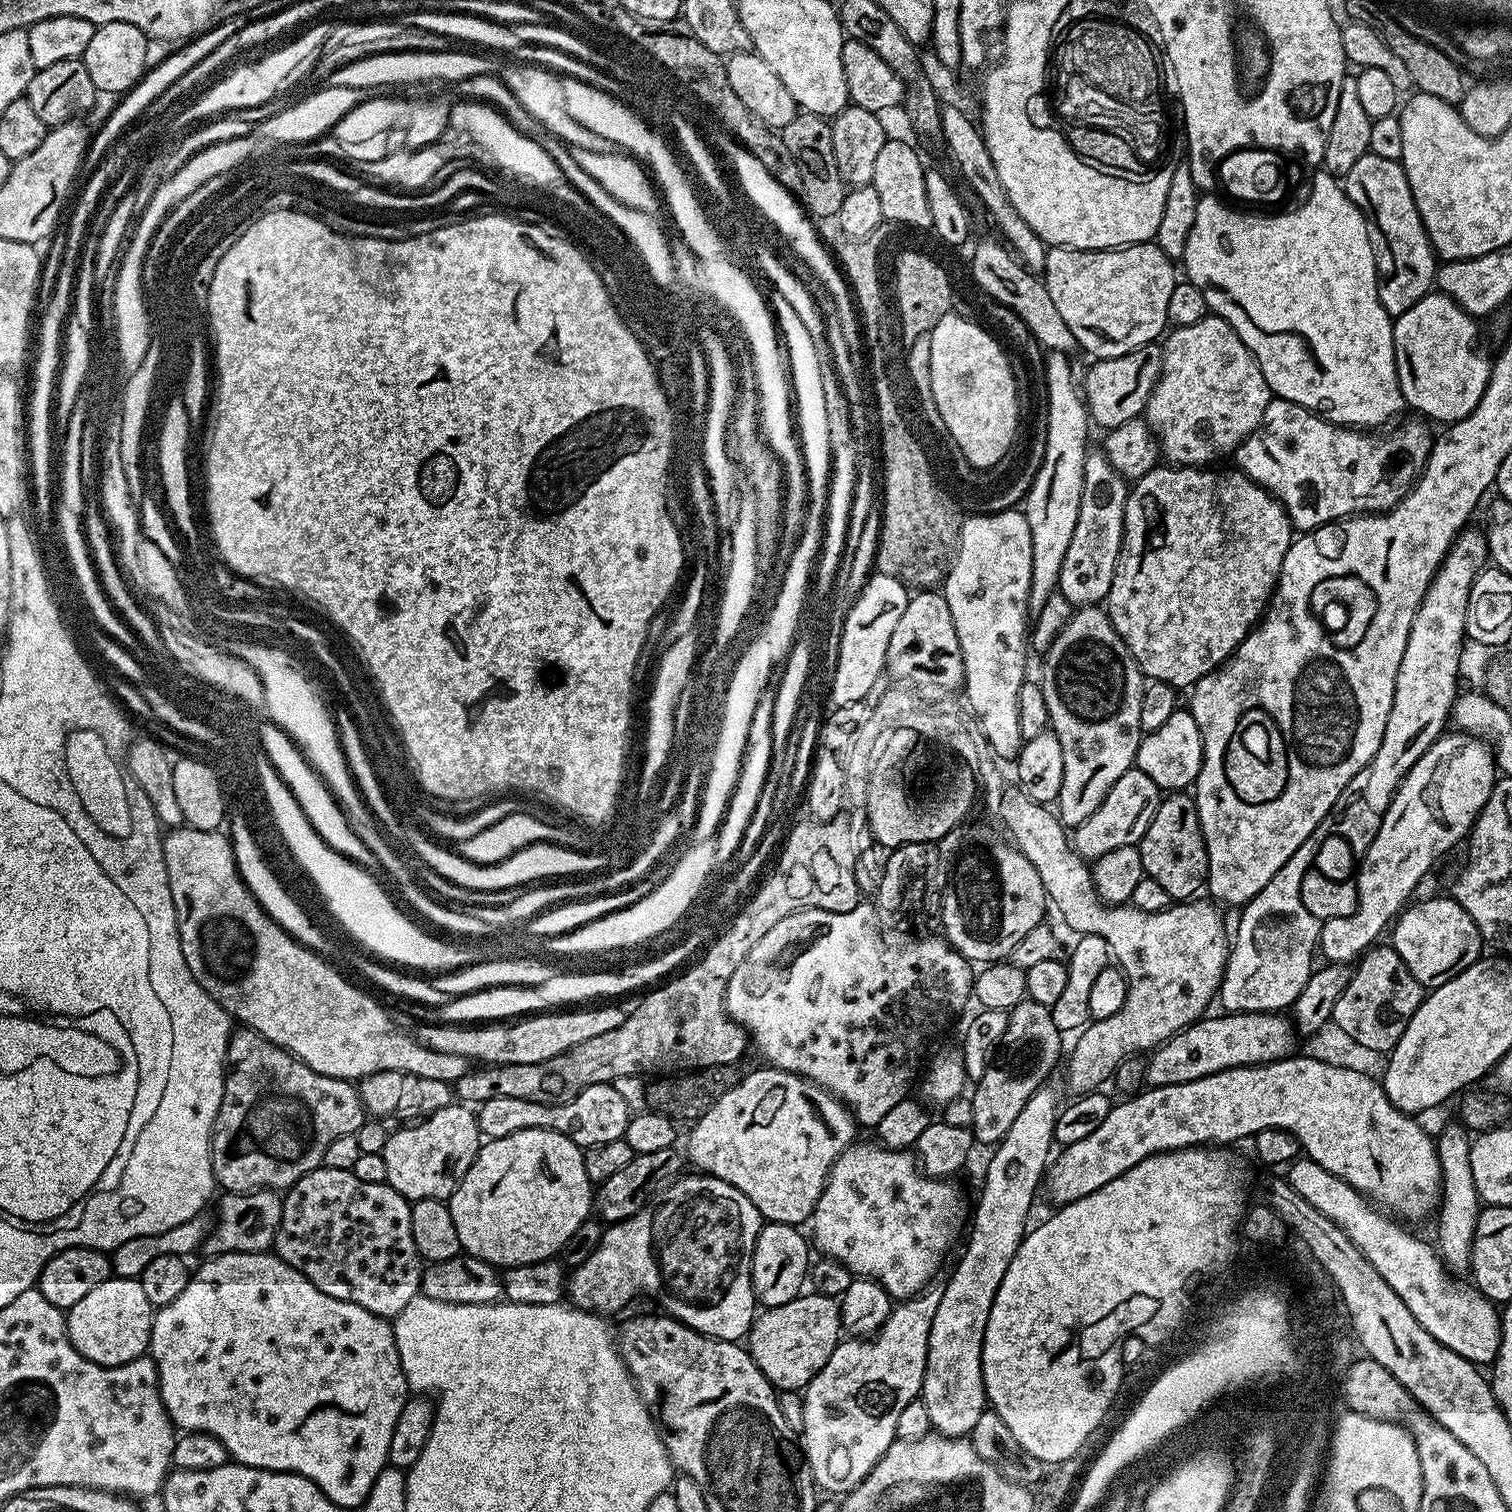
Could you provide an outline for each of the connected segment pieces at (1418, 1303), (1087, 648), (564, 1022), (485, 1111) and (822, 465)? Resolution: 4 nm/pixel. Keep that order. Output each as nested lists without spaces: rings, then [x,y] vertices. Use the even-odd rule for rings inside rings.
[[[1297,1158],[1287,1165],[1286,1171],[1288,1185],[1348,1235],[1350,1242],[1362,1250],[1370,1266],[1374,1266],[1374,1270],[1386,1278],[1386,1286],[1390,1286],[1390,1290],[1394,1290],[1394,1294],[1406,1302],[1406,1310],[1418,1318],[1420,1325],[1435,1340],[1477,1366],[1488,1366],[1495,1361],[1500,1349],[1501,1313],[1497,1305],[1486,1299],[1471,1283],[1455,1284],[1452,1281],[1455,1279],[1445,1268],[1433,1245],[1431,1248],[1426,1241],[1411,1236],[1403,1228],[1403,1223],[1377,1210],[1355,1188],[1330,1174],[1330,1170],[1318,1166],[1318,1162]]]
[[[1100,606],[1076,608],[1042,660],[1044,677],[1038,683],[1046,698],[1051,731],[1062,742],[1064,773],[1058,819],[1071,830],[1098,810],[1110,786],[1136,763],[1146,677]]]
[[[588,1006],[584,1009],[585,1012],[576,1012],[580,1010],[548,1010],[543,1014],[528,1014],[523,1018],[506,1019],[503,1022],[489,1022],[489,1023],[477,1023],[475,1026],[465,1026],[463,1023],[421,1023],[420,1029],[414,1032],[417,1042],[422,1046],[426,1046],[430,1050],[438,1050],[438,1054],[454,1054],[458,1058],[466,1058],[470,1062],[479,1062],[484,1066],[491,1066],[493,1064],[525,1064],[526,1062],[546,1062],[546,1058],[554,1058],[558,1054],[568,1052],[572,1048],[578,1047],[582,1042],[587,1042],[590,1038],[595,1038],[598,1034],[606,1034],[606,1030],[614,1030],[614,1026],[622,1026],[626,1012],[625,1009],[620,1008],[590,1008],[594,1006]]]
[[[592,1084],[584,1088],[575,1098],[565,1104],[539,1104],[526,1102],[526,1098],[490,1098],[475,1109],[476,1121],[481,1137],[497,1140],[506,1134],[531,1128],[551,1128],[569,1136],[581,1149],[602,1142],[624,1139],[624,1131],[630,1119],[630,1109],[626,1100],[611,1084]]]
[[[781,302],[779,310],[784,332],[788,332],[788,345],[792,347],[792,372],[796,372],[796,381],[790,387],[794,397],[794,423],[802,441],[802,470],[808,476],[808,499],[811,507],[823,509],[830,487],[832,451],[826,430],[826,402],[822,395],[822,377],[818,374],[818,354],[814,354],[814,342],[806,326],[802,326],[802,318],[794,314],[792,304]]]

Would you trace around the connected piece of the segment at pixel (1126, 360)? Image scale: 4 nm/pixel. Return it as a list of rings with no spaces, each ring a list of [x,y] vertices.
[[[1159,343],[1144,344],[1141,348],[1130,350],[1118,358],[1097,359],[1092,362],[1085,374],[1082,376],[1082,395],[1088,409],[1088,415],[1093,425],[1101,424],[1104,430],[1111,430],[1122,426],[1122,422],[1130,422],[1145,415],[1148,407],[1148,399],[1154,390],[1154,386],[1160,377],[1162,366],[1162,348]]]

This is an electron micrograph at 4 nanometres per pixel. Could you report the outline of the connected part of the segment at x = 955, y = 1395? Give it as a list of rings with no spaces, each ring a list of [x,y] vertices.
[[[1052,1082],[1041,1084],[1038,1090],[1034,1090],[1034,1094],[1030,1094],[1030,1100],[1026,1102],[1026,1106],[1022,1106],[1022,1111],[1018,1113],[1018,1118],[1014,1118],[1010,1130],[1006,1130],[999,1144],[995,1145],[993,1152],[996,1153],[988,1160],[984,1185],[981,1186],[980,1197],[976,1200],[976,1209],[973,1212],[971,1209],[970,1212],[972,1229],[968,1232],[968,1245],[965,1246],[948,1284],[943,1285],[944,1293],[930,1326],[922,1399],[926,1414],[930,1414],[932,1427],[939,1435],[967,1437],[974,1430],[978,1418],[982,1418],[986,1411],[988,1395],[982,1378],[982,1342],[986,1334],[986,1322],[990,1318],[990,1306],[994,1306],[994,1294],[998,1294],[998,1286],[1002,1286],[1002,1278],[1006,1278],[1006,1269],[1010,1262],[1014,1262],[1014,1254],[1018,1254],[1018,1246],[1029,1231],[1028,1215],[1032,1212],[1036,1191],[1041,1191],[1044,1174],[1054,1152],[1056,1119],[1061,1107],[1059,1090]]]

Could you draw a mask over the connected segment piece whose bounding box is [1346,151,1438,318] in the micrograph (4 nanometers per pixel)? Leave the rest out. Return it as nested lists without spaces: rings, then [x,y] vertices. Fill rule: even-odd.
[[[1368,152],[1358,162],[1346,178],[1347,183],[1357,188],[1364,196],[1355,197],[1356,205],[1370,221],[1375,235],[1379,237],[1376,245],[1376,266],[1380,282],[1380,301],[1389,316],[1401,316],[1414,302],[1433,291],[1438,267],[1436,251],[1428,240],[1410,182],[1404,173],[1404,166],[1399,160],[1378,158]]]

